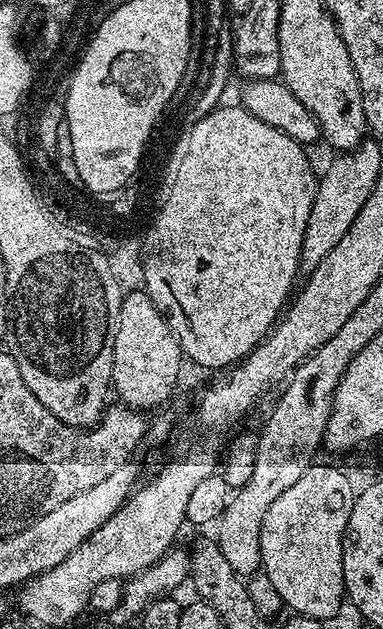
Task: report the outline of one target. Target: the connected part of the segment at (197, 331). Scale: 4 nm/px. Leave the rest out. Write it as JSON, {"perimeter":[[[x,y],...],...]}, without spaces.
{"perimeter":[[[239,104],[233,106],[221,105],[212,110],[204,118],[191,123],[179,139],[180,155],[178,164],[172,171],[172,188],[168,198],[168,207],[158,224],[158,232],[152,233],[150,248],[142,256],[145,268],[144,290],[150,296],[152,303],[159,308],[162,316],[168,322],[168,327],[180,345],[181,355],[185,359],[200,364],[207,372],[231,368],[237,362],[243,362],[255,346],[260,345],[268,337],[276,325],[293,293],[292,281],[298,278],[300,253],[302,252],[303,234],[306,232],[307,221],[310,220],[311,205],[314,204],[317,175],[312,175],[312,166],[308,163],[308,154],[301,143],[286,136],[278,128],[270,128],[270,124],[262,124],[258,116],[250,116]]]}

